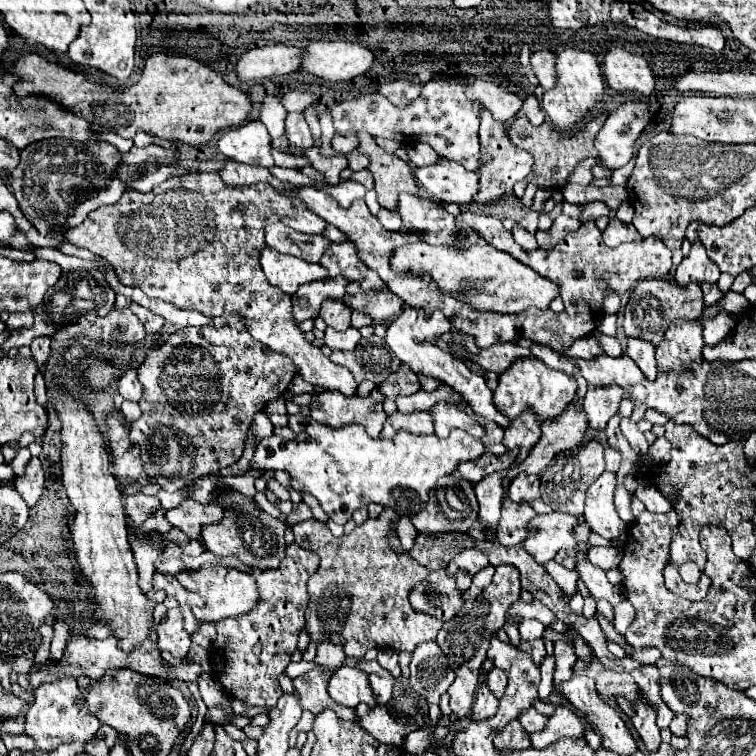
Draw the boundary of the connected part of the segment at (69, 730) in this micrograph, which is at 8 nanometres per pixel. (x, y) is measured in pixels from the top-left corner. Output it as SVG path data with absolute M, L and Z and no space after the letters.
M62 678L52 684L40 684L36 688L36 700L26 714L26 734L42 750L56 750L64 742L88 742L98 734L98 730L100 722L88 714L86 700L76 684L76 678Z

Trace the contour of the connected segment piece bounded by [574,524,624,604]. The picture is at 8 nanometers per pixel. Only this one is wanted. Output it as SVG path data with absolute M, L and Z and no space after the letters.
M580 524L580 526L574 528L574 536L576 536L576 570L580 574L580 580L586 584L586 588L590 590L590 594L596 600L606 598L610 604L618 604L618 602L624 600L622 588L612 586L608 582L604 570L588 560L588 550L592 548L590 542L588 542L590 532L592 532L592 528L588 524Z

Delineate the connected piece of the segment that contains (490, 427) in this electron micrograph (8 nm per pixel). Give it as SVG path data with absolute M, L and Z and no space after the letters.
M488 422L484 428L486 428L486 434L484 434L484 438L482 438L480 442L482 442L486 448L490 448L490 446L494 446L494 444L498 444L498 442L502 440L504 430L498 428L498 426L494 426L494 422Z

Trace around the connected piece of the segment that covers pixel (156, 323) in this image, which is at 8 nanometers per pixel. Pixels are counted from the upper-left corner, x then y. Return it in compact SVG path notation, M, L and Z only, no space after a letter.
M130 304L130 310L142 320L144 328L146 328L146 334L156 334L162 326L164 326L164 318L158 316L158 314L152 314L150 310L138 306L138 304Z

